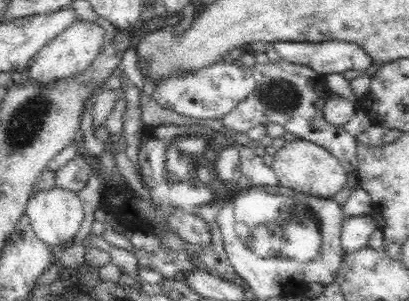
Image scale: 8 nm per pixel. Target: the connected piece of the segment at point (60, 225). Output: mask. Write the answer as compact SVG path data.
M57 187L31 194L25 214L30 218L32 229L37 237L54 249L58 249L75 237L84 218L83 203L76 192Z

